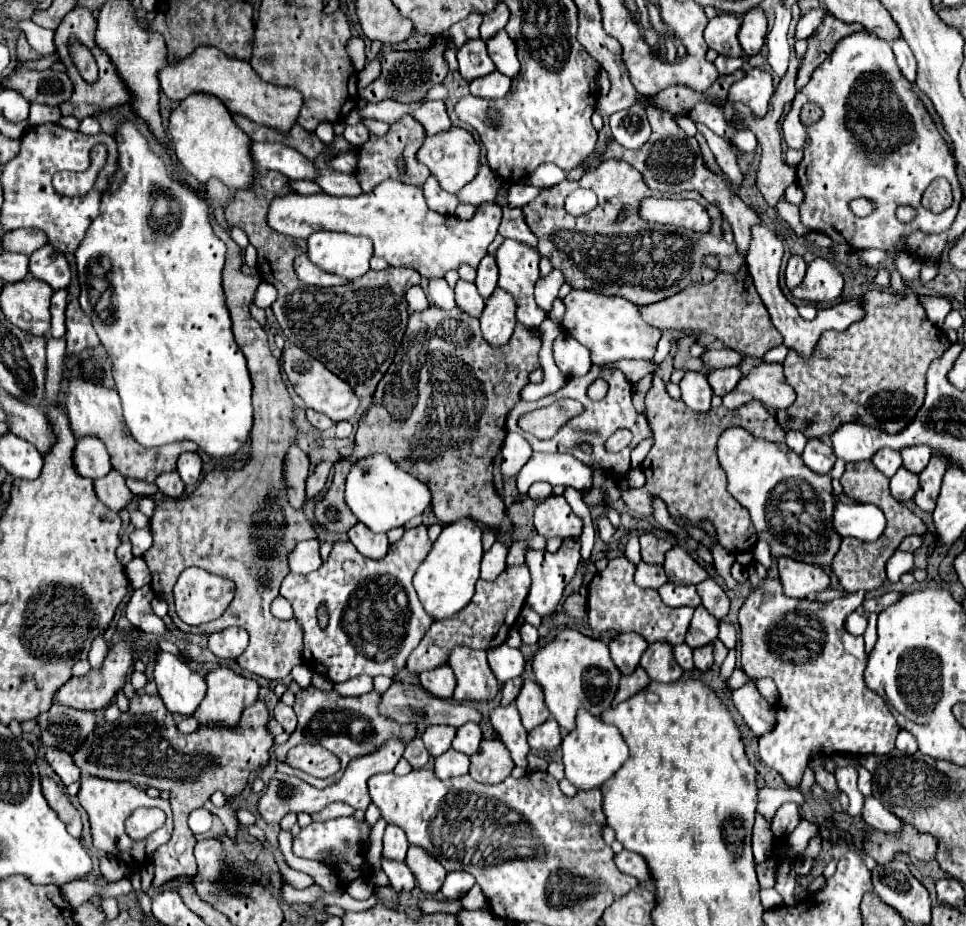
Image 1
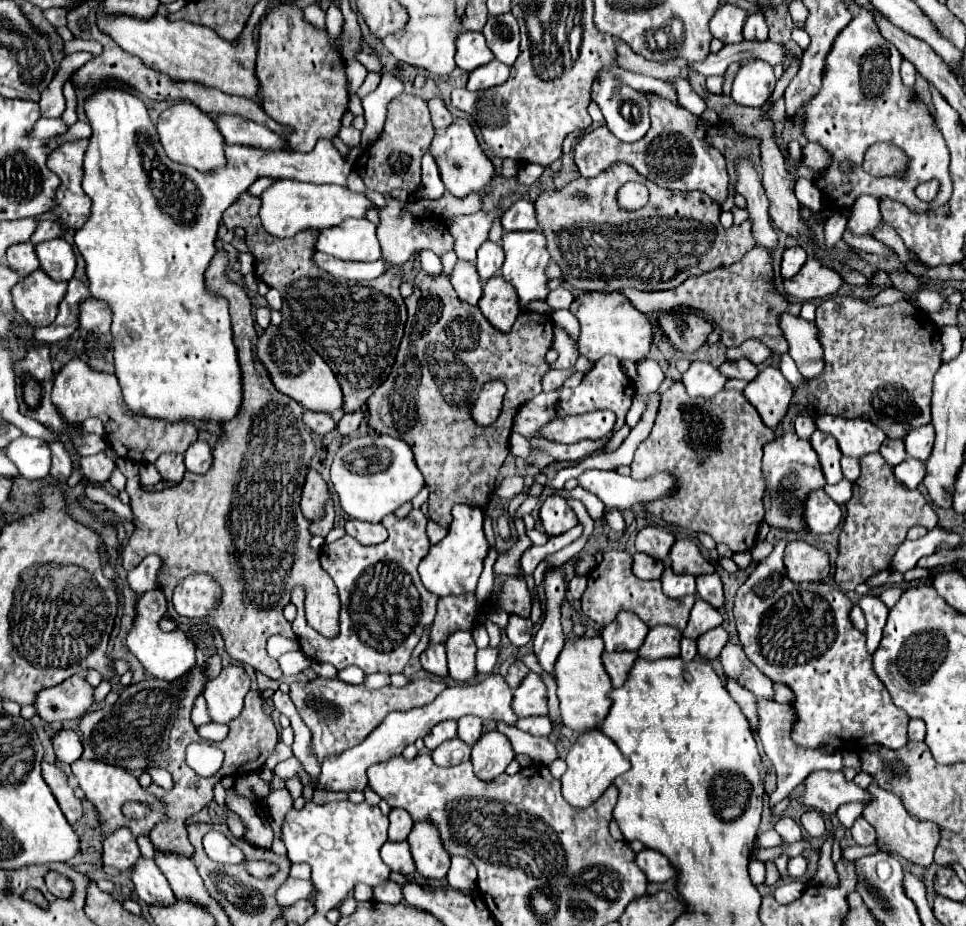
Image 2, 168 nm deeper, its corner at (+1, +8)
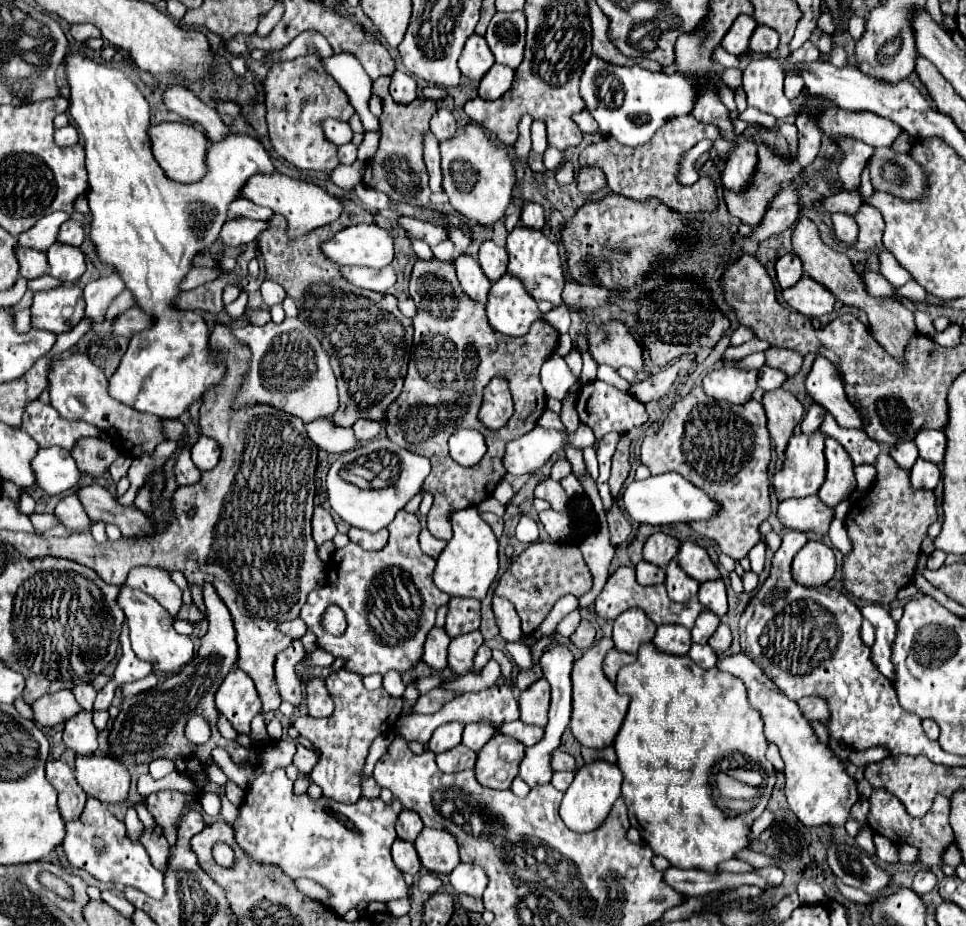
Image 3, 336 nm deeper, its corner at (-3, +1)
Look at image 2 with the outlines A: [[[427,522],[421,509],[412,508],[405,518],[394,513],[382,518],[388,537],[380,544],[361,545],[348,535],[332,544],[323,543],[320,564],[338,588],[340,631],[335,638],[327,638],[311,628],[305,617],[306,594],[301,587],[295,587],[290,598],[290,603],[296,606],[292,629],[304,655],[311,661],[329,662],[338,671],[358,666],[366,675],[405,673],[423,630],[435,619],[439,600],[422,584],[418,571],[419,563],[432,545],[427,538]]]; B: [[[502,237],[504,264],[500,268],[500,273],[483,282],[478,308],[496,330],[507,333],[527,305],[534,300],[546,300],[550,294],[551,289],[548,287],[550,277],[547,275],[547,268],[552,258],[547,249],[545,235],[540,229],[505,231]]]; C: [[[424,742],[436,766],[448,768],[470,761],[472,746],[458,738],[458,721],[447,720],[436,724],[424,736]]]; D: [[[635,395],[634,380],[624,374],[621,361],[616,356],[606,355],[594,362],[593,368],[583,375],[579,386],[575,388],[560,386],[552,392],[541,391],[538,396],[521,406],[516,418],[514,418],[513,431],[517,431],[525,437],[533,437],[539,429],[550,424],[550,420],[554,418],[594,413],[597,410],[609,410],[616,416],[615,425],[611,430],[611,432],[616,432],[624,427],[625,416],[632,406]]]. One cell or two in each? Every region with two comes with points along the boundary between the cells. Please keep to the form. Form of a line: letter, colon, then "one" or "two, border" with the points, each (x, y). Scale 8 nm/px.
A: one
B: two, border (499, 273), (514, 288), (518, 298), (517, 301), (522, 310)
C: two, border (457, 737), (443, 741), (430, 752)
D: one

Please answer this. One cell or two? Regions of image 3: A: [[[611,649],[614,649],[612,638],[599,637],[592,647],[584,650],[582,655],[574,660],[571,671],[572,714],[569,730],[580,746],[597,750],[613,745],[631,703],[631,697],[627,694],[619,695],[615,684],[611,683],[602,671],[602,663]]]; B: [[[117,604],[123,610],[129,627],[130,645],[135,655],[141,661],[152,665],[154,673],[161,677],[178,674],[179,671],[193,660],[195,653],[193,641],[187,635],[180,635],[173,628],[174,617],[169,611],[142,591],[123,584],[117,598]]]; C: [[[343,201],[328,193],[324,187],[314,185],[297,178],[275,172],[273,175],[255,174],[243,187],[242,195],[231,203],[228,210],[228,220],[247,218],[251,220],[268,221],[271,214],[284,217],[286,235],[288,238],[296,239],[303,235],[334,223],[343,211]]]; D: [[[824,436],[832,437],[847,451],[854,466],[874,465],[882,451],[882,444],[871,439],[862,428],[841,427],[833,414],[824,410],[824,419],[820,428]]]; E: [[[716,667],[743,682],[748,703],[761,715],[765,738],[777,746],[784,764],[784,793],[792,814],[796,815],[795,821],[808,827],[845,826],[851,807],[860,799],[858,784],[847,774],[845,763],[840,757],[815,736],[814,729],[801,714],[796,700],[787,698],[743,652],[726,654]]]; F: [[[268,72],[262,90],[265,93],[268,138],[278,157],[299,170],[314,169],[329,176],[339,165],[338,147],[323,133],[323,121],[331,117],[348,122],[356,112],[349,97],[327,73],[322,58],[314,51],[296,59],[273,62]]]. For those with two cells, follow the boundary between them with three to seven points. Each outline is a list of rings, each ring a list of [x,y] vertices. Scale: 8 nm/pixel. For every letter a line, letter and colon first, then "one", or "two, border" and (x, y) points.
A: one
B: one
C: two, border (239, 196), (245, 196), (257, 204), (265, 205), (271, 213)
D: one
E: one
F: one

